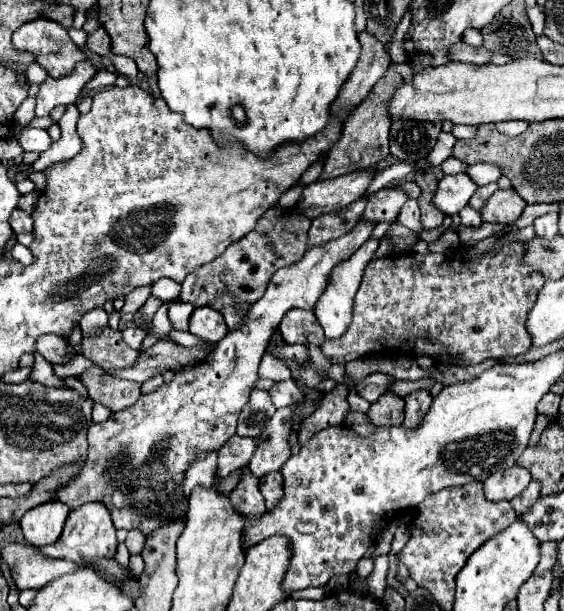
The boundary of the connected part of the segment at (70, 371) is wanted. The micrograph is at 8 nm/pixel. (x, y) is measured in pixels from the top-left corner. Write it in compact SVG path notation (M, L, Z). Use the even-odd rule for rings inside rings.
M76 355L72 361L64 363L64 365L54 365L54 373L60 377L60 379L66 379L66 377L80 377L84 371L92 369L94 363L82 355Z

